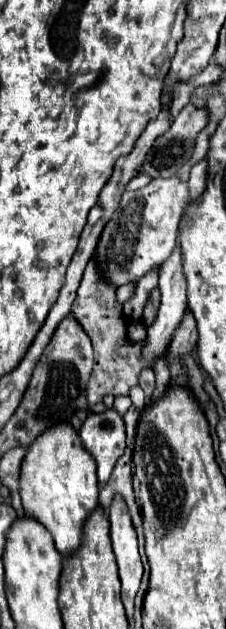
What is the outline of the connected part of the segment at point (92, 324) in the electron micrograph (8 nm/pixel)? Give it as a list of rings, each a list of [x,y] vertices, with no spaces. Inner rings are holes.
[[[87,265],[81,285],[77,289],[77,299],[71,307],[71,317],[89,335],[95,349],[95,365],[87,385],[87,399],[95,405],[101,403],[105,395],[129,395],[129,389],[139,383],[139,373],[143,361],[139,361],[139,345],[127,341],[127,317],[123,317],[121,307],[115,303],[115,289],[99,285],[95,281],[95,265]]]

